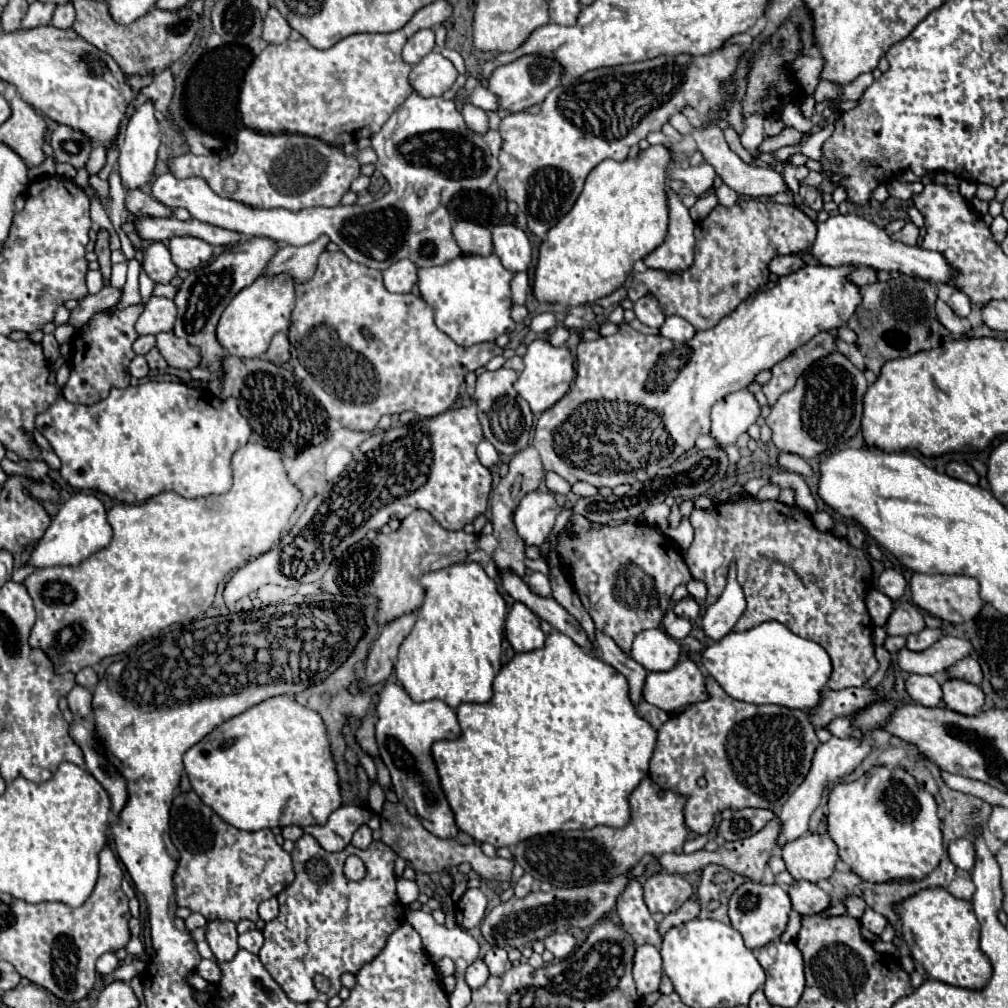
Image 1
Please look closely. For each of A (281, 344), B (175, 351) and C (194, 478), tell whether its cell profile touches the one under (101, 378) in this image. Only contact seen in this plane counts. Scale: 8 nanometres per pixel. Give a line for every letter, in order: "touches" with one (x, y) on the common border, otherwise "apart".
A: apart
B: apart
C: touches (96, 401)

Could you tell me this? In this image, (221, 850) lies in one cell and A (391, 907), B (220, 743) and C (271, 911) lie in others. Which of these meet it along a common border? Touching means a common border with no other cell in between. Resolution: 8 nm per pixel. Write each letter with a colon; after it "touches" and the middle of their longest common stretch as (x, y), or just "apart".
A: touches (294, 876)
B: touches (221, 817)
C: touches (261, 902)

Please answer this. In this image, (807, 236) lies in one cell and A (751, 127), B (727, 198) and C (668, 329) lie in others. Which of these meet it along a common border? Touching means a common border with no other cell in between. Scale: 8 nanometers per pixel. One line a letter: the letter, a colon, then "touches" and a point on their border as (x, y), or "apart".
A: apart
B: touches (729, 206)
C: touches (683, 319)

